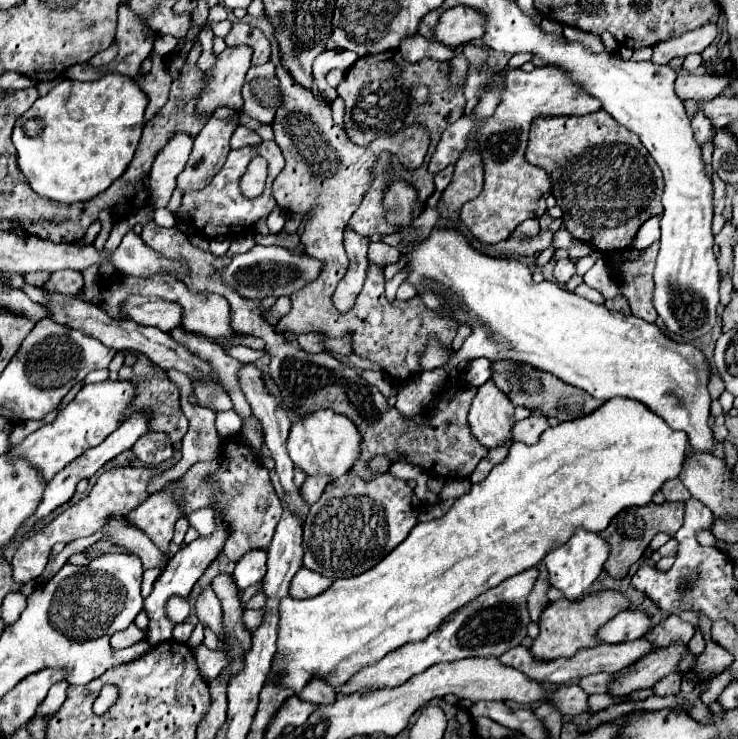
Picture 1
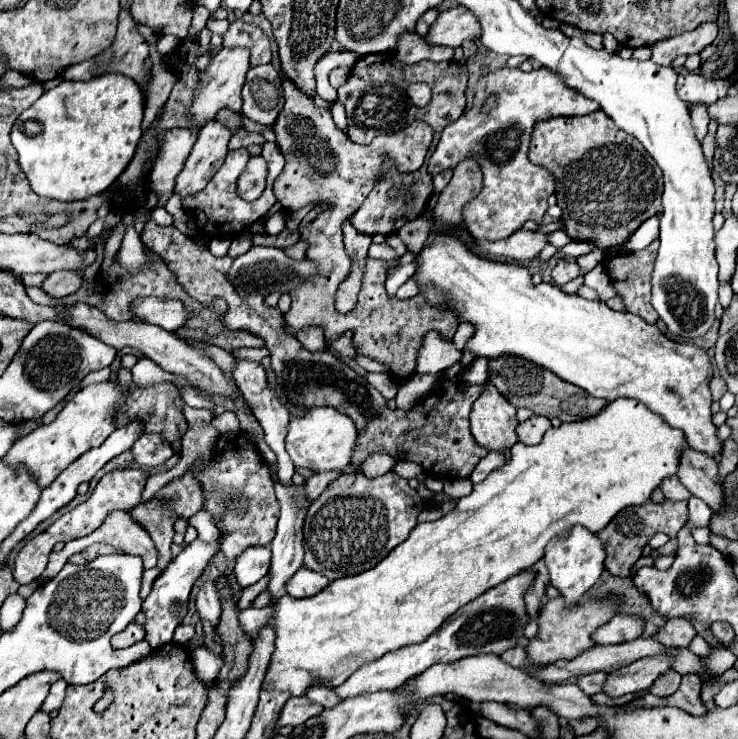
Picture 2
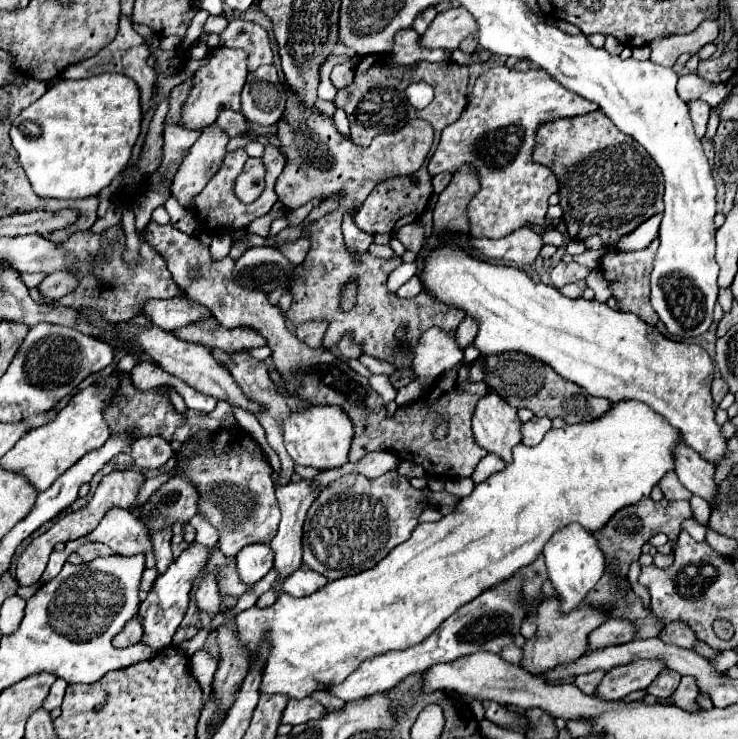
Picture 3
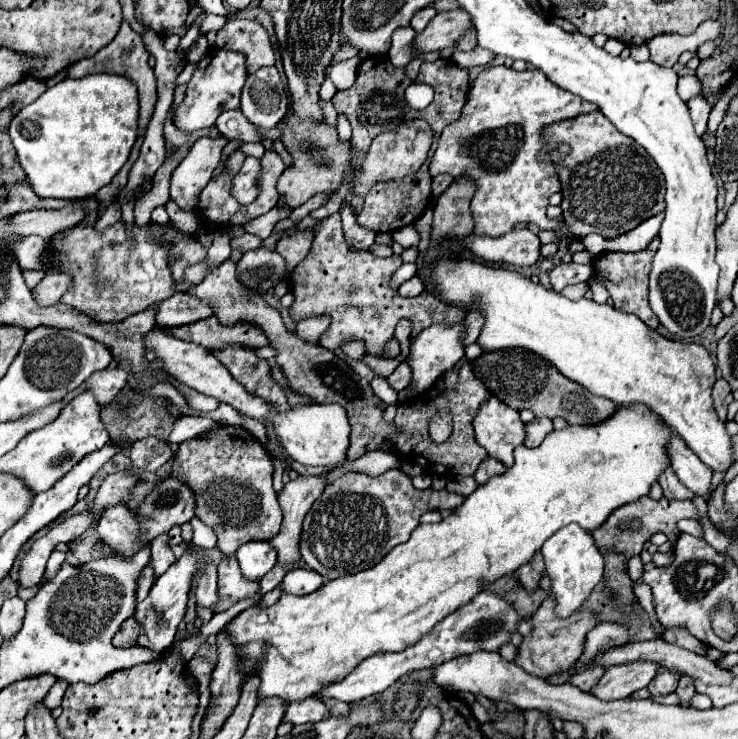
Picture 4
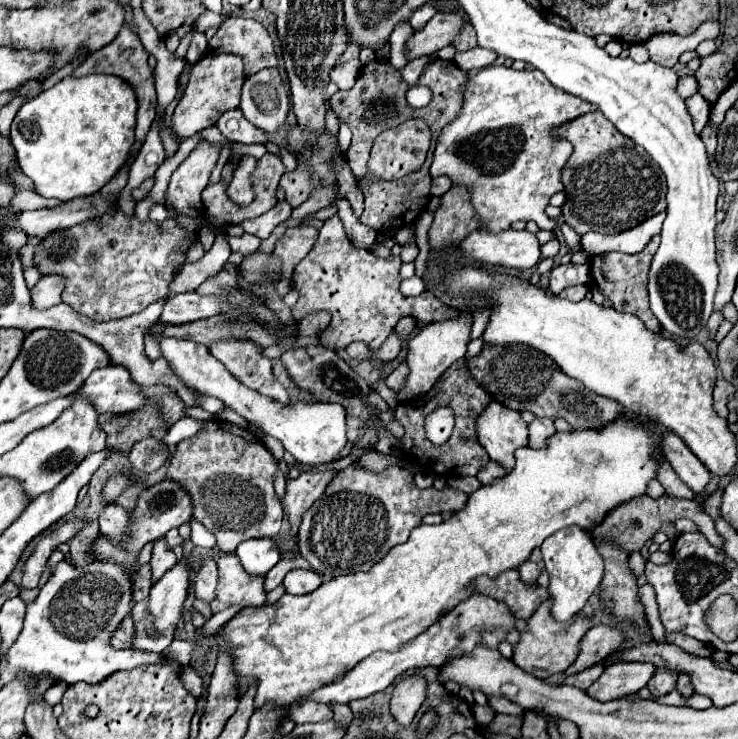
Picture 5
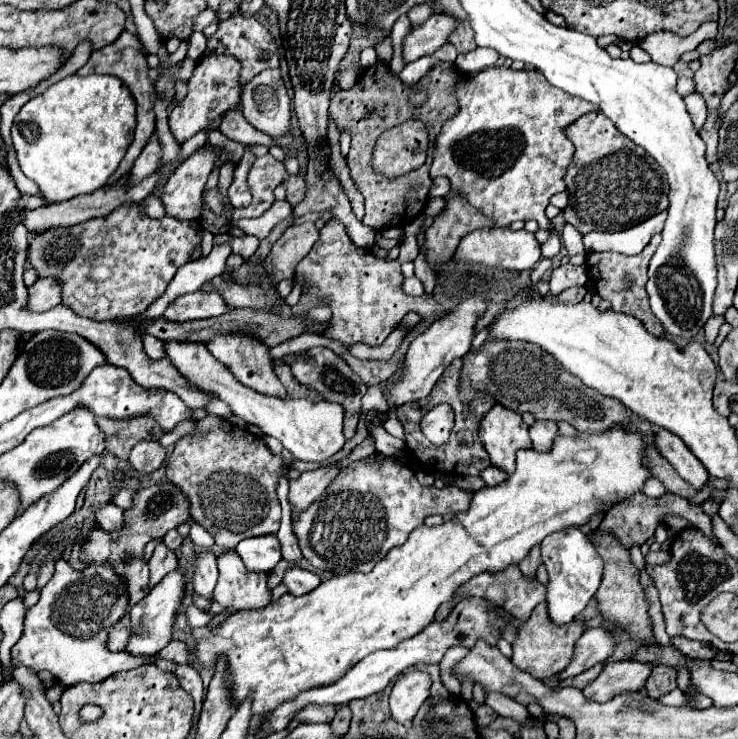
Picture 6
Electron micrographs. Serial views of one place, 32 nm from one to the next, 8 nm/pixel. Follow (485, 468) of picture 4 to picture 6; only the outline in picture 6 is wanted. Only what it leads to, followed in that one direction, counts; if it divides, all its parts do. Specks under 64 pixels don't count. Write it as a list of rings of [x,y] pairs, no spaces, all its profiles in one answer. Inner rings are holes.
[[[488,466],[480,476],[486,480],[488,486],[496,486],[496,484],[502,484],[508,480],[508,474],[500,472],[500,468],[496,468],[496,466]]]

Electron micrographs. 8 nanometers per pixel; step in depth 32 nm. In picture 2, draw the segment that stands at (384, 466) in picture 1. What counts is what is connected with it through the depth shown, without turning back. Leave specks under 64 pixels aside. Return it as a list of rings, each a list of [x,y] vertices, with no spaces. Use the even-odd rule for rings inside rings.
[[[373,453],[362,463],[360,471],[368,478],[375,478],[391,471],[396,462],[387,454]]]

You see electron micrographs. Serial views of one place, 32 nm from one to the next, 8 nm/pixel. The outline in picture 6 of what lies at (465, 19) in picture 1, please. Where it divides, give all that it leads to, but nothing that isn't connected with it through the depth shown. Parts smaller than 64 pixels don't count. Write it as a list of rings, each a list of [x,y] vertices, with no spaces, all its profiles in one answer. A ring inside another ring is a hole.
[[[432,14],[426,22],[412,26],[402,42],[404,62],[414,62],[436,52],[442,44],[448,42],[452,26],[456,26],[456,20],[448,14]]]

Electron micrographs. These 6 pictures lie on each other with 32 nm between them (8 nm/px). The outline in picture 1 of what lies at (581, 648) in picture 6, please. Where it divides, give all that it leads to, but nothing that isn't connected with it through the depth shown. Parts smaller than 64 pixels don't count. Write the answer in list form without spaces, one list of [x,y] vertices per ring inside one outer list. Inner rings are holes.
[[[624,610],[614,616],[608,624],[604,624],[596,638],[604,644],[622,644],[628,640],[638,640],[646,634],[650,626],[650,618],[642,610]]]

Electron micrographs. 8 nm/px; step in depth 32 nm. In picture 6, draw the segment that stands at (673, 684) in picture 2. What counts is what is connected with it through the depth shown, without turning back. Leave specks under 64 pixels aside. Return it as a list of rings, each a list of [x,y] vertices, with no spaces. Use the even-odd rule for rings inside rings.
[[[650,662],[652,666],[652,674],[646,680],[646,690],[648,696],[652,698],[660,698],[668,692],[672,692],[678,684],[676,684],[676,670],[668,664],[658,664],[658,662]]]

